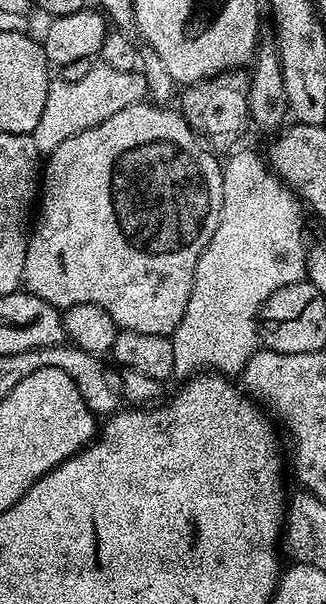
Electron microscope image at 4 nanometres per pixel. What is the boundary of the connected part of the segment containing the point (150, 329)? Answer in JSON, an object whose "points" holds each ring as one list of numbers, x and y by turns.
{"points":[[138,101,136,105,125,107,125,111,117,111,117,115,109,115,105,123,97,123,97,127,82,129,77,135,65,139,65,143,60,143,57,151,46,154,45,164,41,169,41,200,37,205,37,220,27,242,23,268,22,284,26,292,45,299,45,303,54,305,60,311,73,307,77,303,97,303,105,307,105,311,109,311,109,315,120,330,168,338,175,332,175,328,179,326,185,315,185,307,189,307,189,295,193,291,197,259,201,259,221,219,223,165,209,150,203,149,202,143,199,142,200,134,191,128,183,114,174,108,173,110,167,108,171,107]]}

